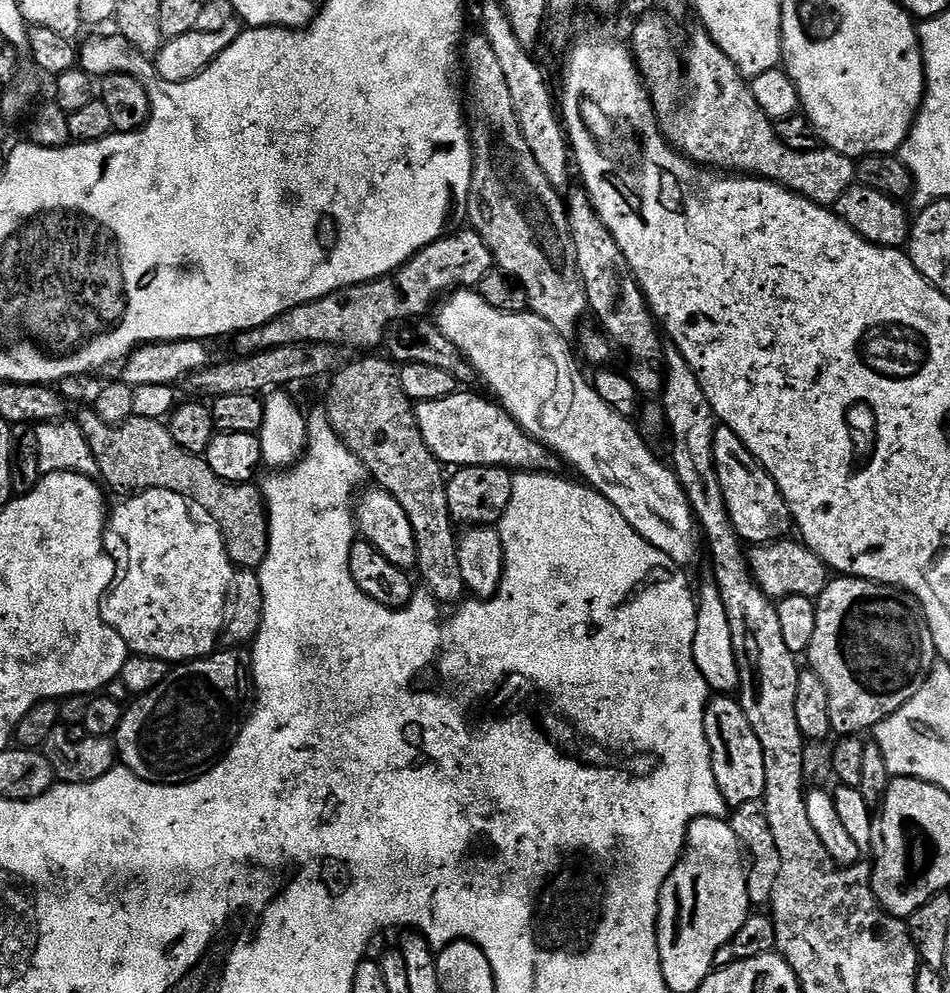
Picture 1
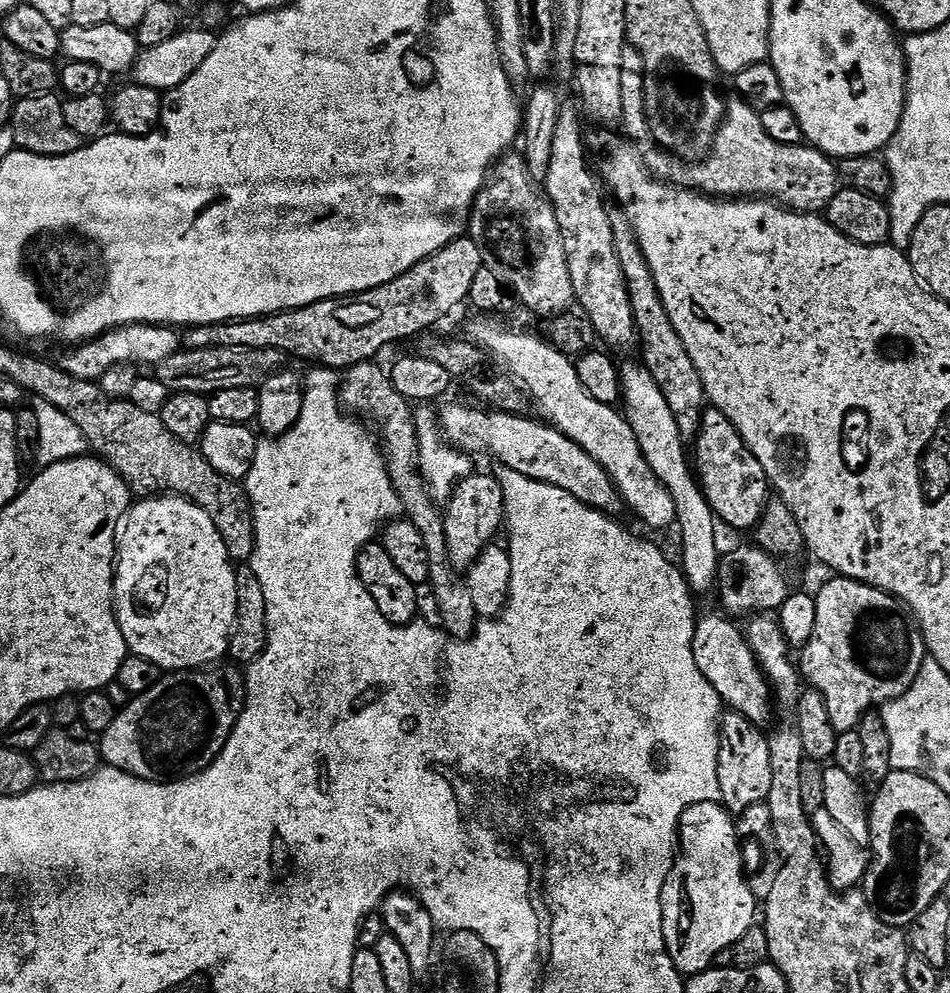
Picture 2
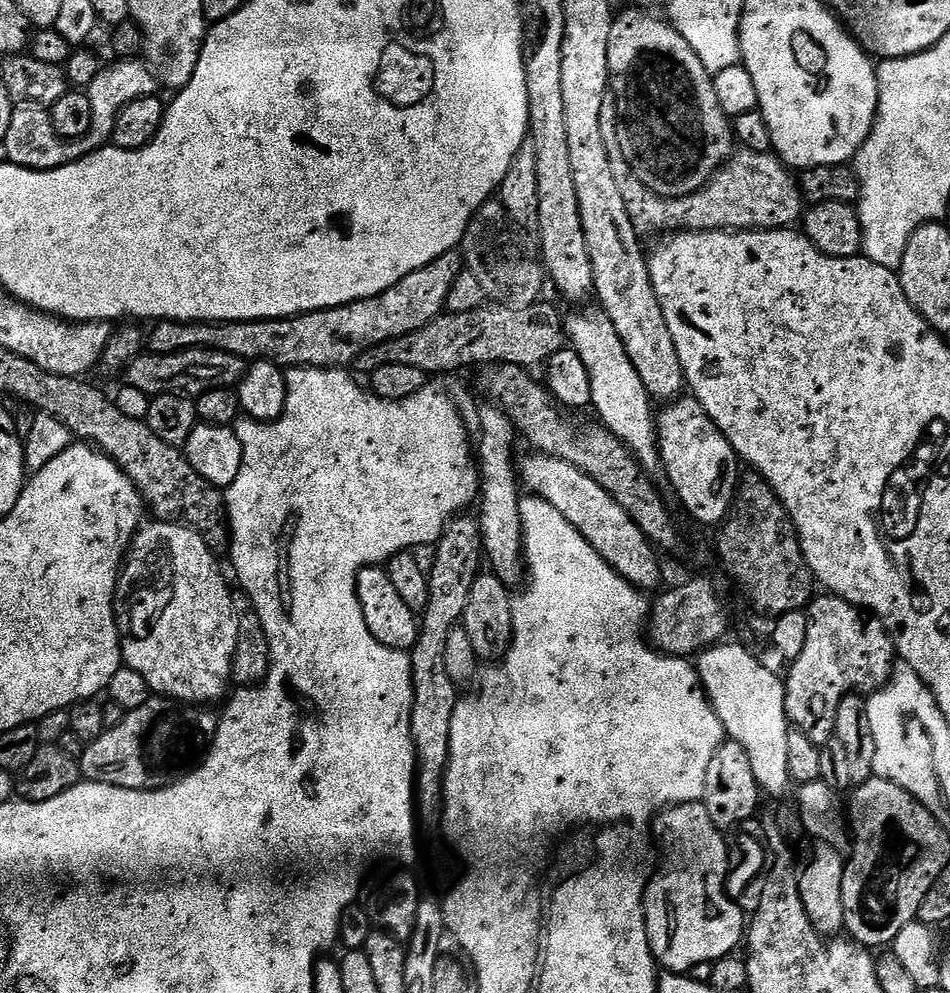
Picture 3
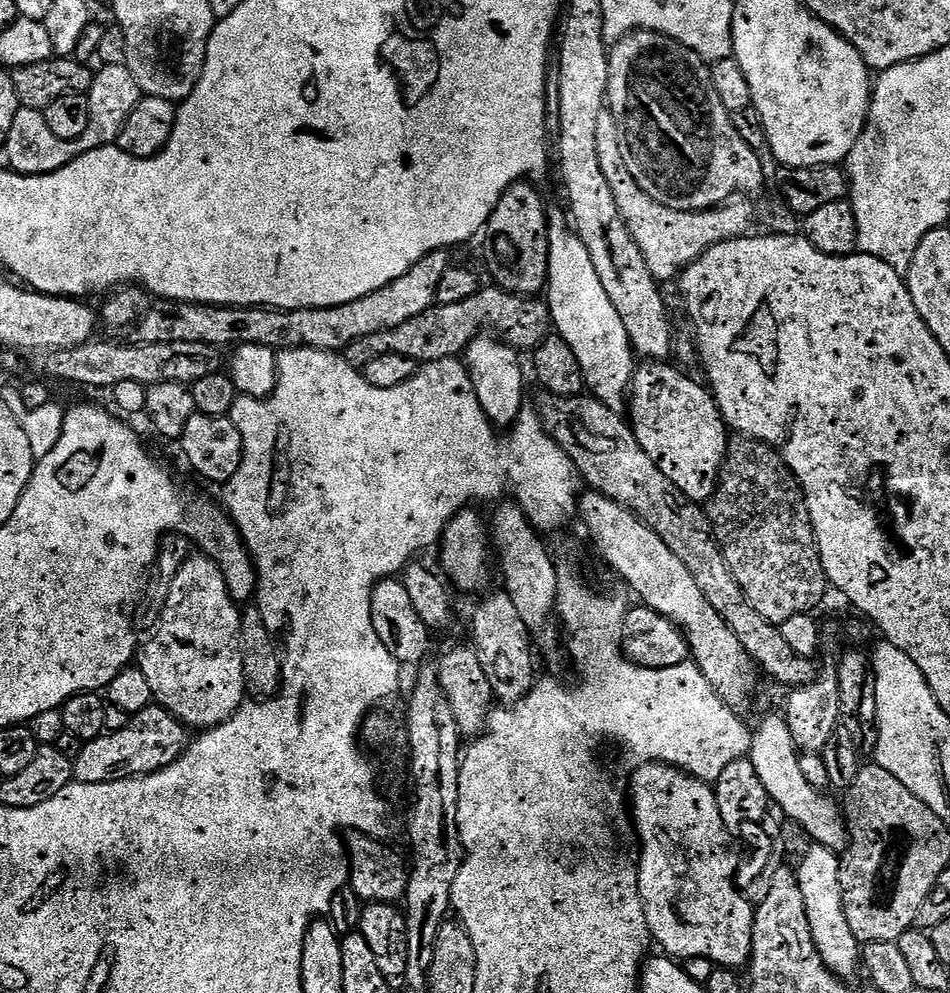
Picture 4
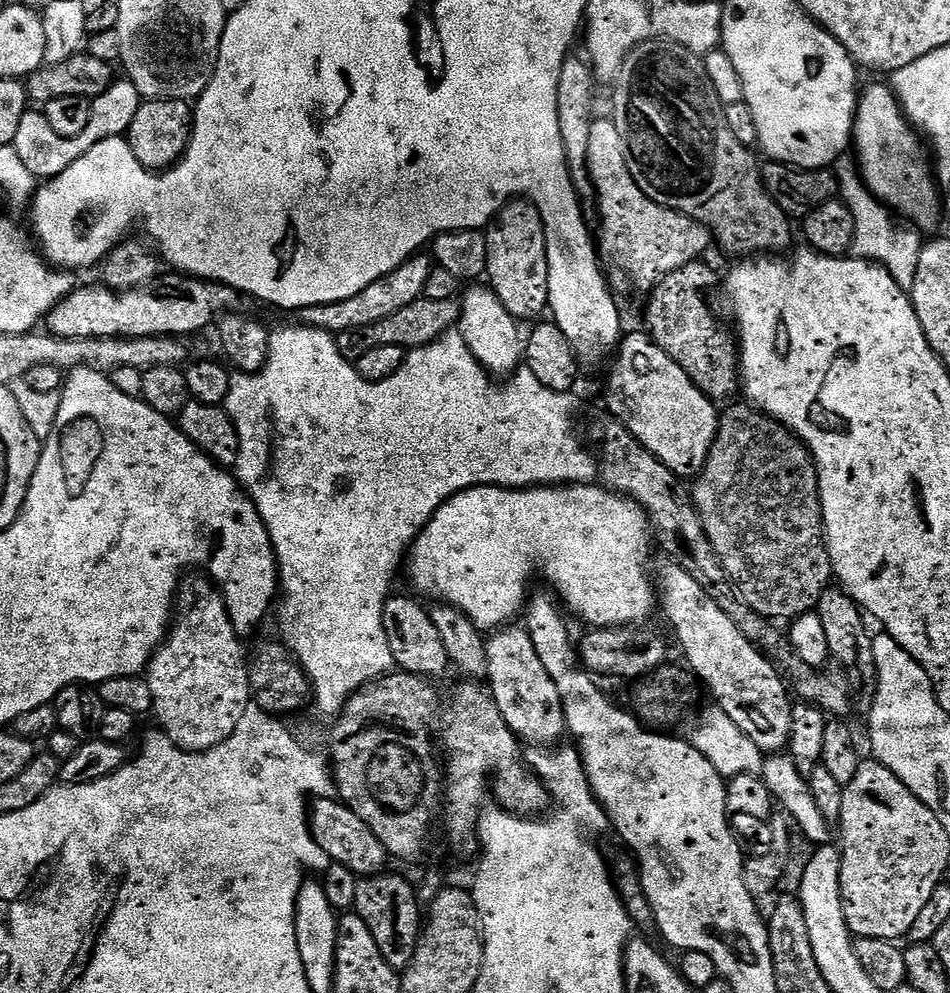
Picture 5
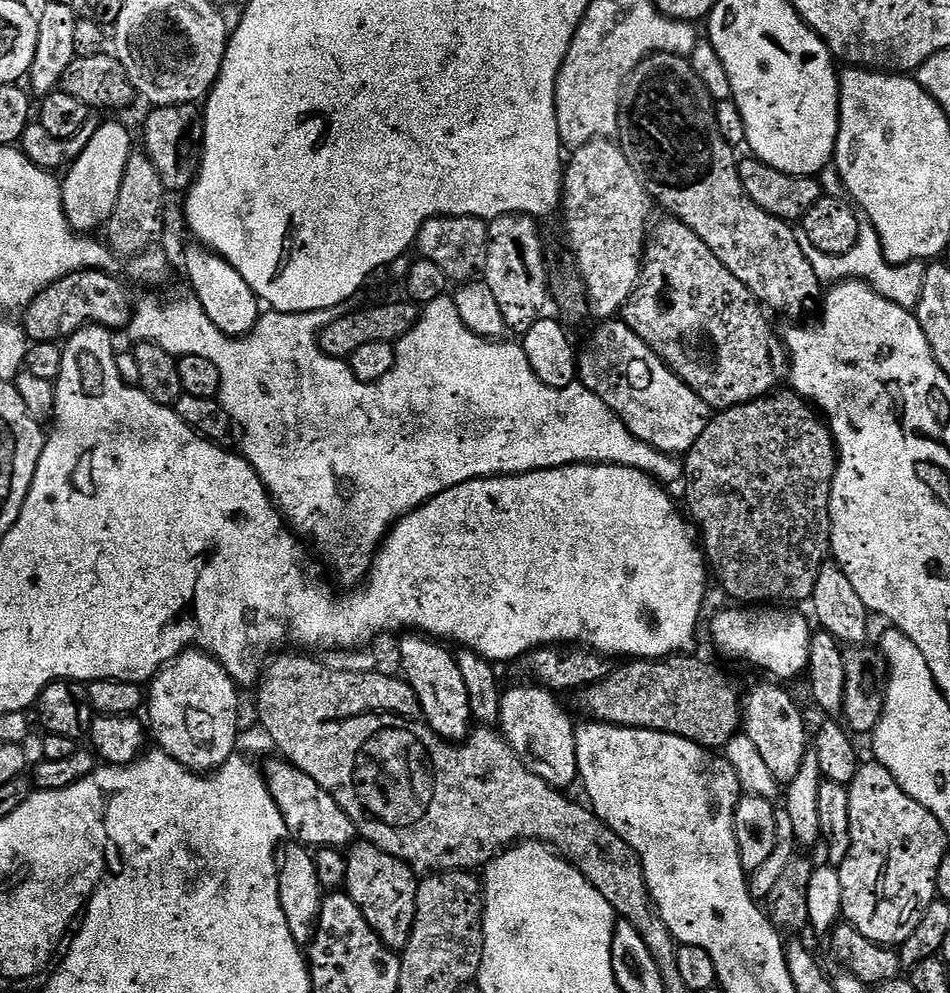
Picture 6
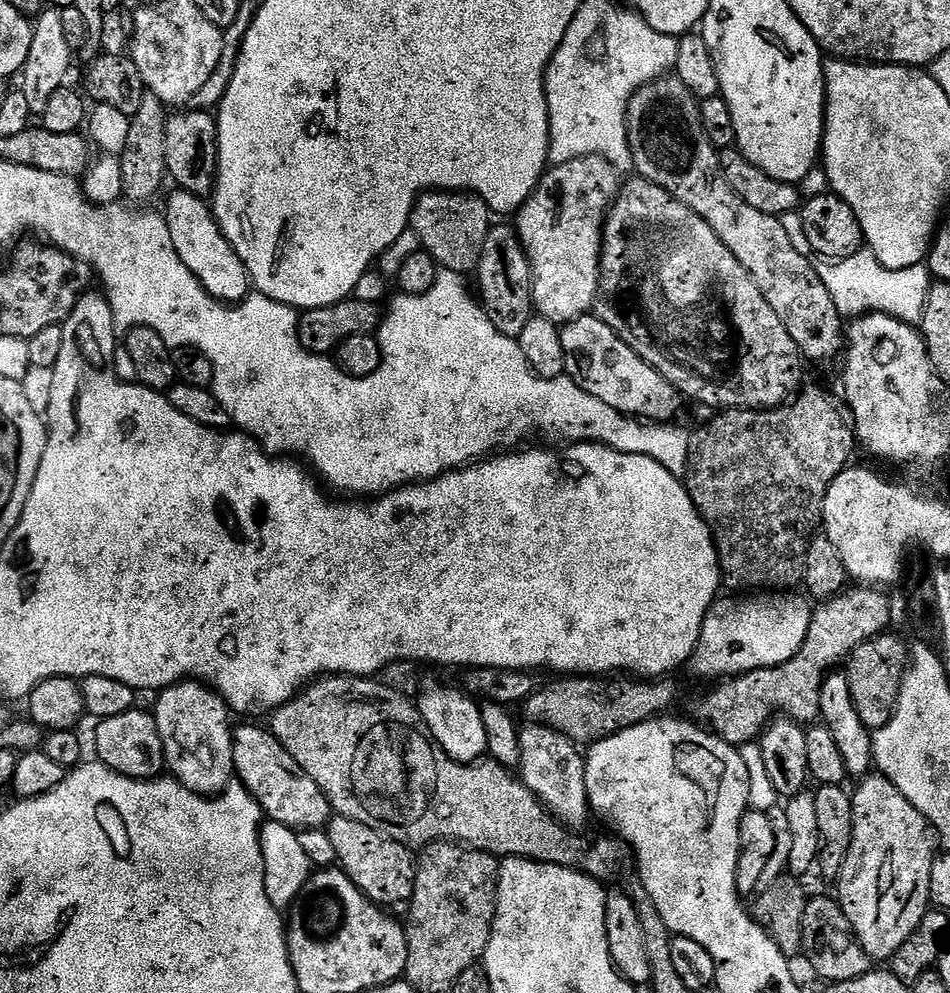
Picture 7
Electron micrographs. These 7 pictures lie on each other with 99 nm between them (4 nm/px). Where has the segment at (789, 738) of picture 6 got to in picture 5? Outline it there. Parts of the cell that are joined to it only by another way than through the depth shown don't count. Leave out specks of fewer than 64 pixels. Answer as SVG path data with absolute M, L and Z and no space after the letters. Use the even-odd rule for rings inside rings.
M667 563L660 568L660 580L658 576L658 604L672 623L672 632L688 659L686 664L693 677L712 691L716 699L713 701L761 752L783 753L790 738L794 700L779 667L734 626L730 614L721 610L718 602L680 564Z

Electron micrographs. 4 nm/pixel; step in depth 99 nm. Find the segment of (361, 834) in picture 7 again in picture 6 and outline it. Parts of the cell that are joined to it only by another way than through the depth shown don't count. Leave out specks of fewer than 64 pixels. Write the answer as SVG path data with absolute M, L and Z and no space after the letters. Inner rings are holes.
M357 842L351 845L346 856L346 895L360 907L366 922L387 948L402 950L410 942L416 917L417 883L417 873L412 871L410 865L395 860L377 844Z

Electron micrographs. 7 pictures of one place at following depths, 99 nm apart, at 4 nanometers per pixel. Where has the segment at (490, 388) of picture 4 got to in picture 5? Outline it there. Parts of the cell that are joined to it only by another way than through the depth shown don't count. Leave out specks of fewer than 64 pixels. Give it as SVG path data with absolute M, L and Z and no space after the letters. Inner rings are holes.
M478 286L465 287L458 300L460 306L460 319L458 321L460 337L466 342L470 354L474 354L476 361L489 374L496 378L507 378L517 368L521 367L524 360L526 340L522 332L520 336L521 325L516 317L506 310L506 306L502 306L498 294L492 291L491 287L474 287Z

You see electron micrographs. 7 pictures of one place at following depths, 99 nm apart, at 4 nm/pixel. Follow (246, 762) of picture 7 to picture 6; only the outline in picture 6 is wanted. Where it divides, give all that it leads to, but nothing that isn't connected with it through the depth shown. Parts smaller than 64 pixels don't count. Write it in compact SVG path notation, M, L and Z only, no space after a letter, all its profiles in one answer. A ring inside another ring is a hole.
M275 758L263 765L264 781L268 784L268 793L274 798L278 810L284 819L284 827L289 833L297 836L301 845L312 850L321 848L347 849L357 843L358 835L354 822L342 810L342 806L334 800L312 778L303 773L284 758Z

